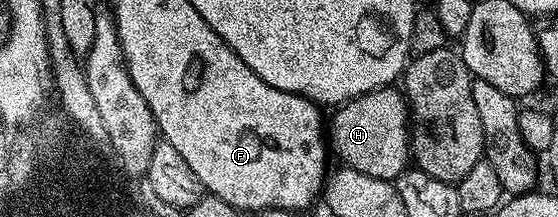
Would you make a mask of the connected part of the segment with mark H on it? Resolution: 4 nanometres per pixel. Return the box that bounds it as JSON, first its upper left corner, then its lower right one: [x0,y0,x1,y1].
[329,86,411,182]

